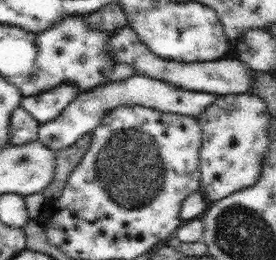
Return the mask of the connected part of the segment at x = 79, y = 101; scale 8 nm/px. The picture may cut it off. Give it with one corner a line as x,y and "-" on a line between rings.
144,75
131,76
126,80
107,82
92,88
90,91
79,92
78,95
59,113
58,118
44,122
38,128
38,140
52,151
73,146
85,134
100,124
102,118
118,106
148,106
166,113
195,116
204,112
216,101
215,93
204,93
193,90
183,90
175,85

